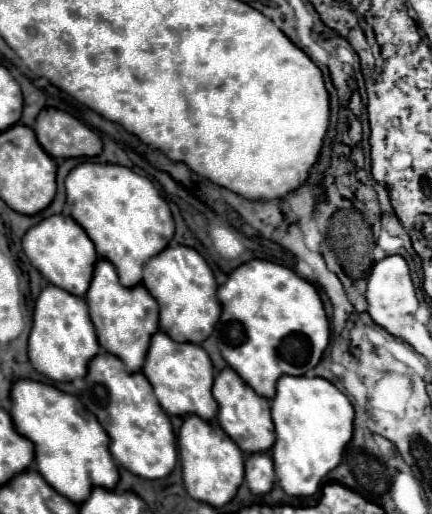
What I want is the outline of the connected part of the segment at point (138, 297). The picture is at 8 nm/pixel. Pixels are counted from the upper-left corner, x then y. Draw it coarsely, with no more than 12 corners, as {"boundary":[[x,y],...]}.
{"boundary":[[101,259],[85,295],[99,345],[143,367],[159,307]]}

